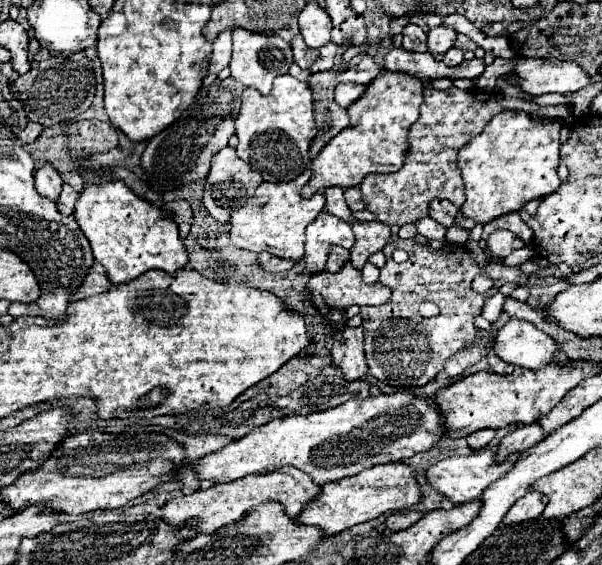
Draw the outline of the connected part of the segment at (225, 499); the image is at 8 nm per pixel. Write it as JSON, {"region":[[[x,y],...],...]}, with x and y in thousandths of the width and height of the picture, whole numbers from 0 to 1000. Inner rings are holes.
{"region":[[[472,825],[445,839],[422,839],[402,850],[389,850],[382,857],[355,857],[346,867],[326,867],[322,874],[296,878],[272,892],[266,917],[282,931],[296,935],[296,952],[309,956],[309,952],[322,952],[326,945],[359,942],[359,935],[369,935],[375,927],[399,920],[419,896],[429,896],[439,888],[465,888],[472,896],[472,906],[482,917],[488,917],[502,906],[508,888],[528,878],[528,871],[532,871],[532,860],[515,853],[515,842],[508,842],[502,832],[488,825]]]}

